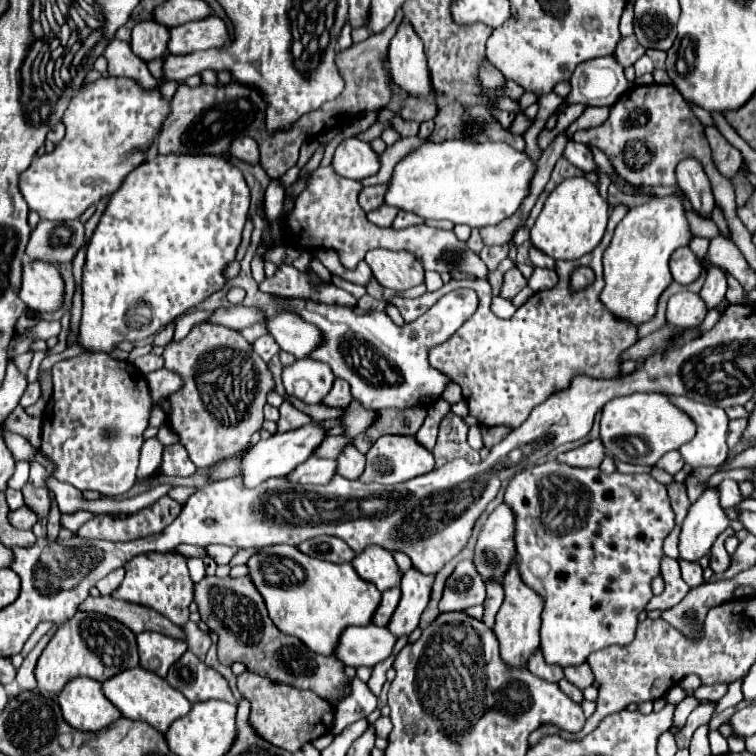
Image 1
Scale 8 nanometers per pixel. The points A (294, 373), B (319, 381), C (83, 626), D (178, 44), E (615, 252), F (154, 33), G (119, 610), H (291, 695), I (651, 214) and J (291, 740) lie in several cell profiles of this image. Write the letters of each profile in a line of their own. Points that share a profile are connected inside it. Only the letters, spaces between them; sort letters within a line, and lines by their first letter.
A B
C
D
E I
F
G
H J

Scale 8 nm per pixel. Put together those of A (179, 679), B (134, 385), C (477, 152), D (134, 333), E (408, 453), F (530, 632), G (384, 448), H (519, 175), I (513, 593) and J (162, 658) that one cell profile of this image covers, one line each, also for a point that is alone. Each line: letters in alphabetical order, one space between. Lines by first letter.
A
B
C H
D
E G
F I
J

